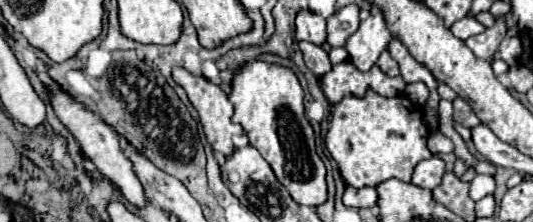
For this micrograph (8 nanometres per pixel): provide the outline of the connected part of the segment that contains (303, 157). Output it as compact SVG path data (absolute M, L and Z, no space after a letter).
M253 60L235 74L229 100L235 106L233 122L243 126L249 144L271 164L291 198L303 206L321 206L327 200L327 170L315 150L315 134L305 118L303 88L297 76L289 68Z

